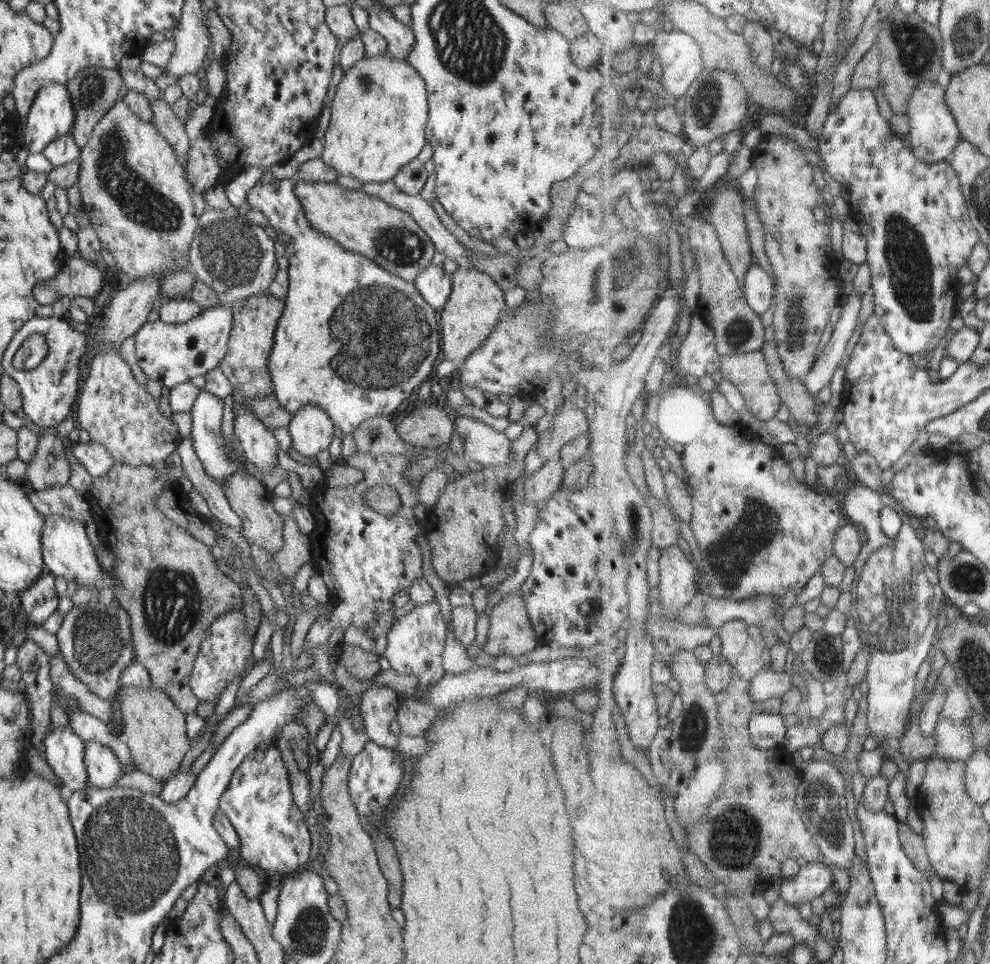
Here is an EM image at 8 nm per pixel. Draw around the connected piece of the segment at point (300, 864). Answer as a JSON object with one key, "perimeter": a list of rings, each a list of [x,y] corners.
{"perimeter":[[[276,745],[247,754],[232,772],[218,808],[229,818],[240,838],[237,855],[245,864],[279,876],[310,866],[310,832],[304,821],[305,815],[294,803],[289,772],[279,758]]]}

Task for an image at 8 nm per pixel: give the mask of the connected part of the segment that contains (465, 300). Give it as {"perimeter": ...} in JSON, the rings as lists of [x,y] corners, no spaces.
{"perimeter":[[[464,266],[455,271],[452,277],[452,292],[444,308],[438,313],[441,329],[440,348],[445,359],[461,363],[476,348],[484,345],[486,337],[496,327],[500,313],[507,307],[502,289],[488,274]]]}

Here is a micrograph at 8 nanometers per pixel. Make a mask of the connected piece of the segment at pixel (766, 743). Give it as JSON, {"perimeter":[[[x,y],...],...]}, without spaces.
{"perimeter":[[[756,713],[750,723],[757,745],[763,749],[780,749],[788,740],[788,726],[784,714]]]}

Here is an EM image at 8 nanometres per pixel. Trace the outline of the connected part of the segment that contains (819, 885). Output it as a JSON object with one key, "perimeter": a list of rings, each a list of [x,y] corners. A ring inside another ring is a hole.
{"perimeter":[[[809,862],[802,873],[794,877],[785,876],[780,887],[781,898],[790,904],[800,905],[801,901],[812,901],[828,892],[828,888],[836,888],[834,868],[826,862]]]}

